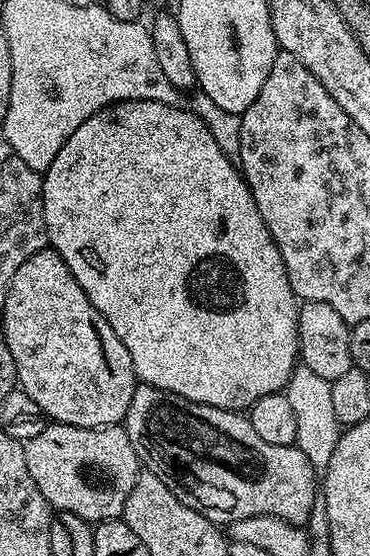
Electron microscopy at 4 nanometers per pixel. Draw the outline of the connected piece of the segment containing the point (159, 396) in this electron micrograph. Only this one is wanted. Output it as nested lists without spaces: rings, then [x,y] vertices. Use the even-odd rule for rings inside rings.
[[[138,383],[134,386],[132,403],[128,403],[124,428],[128,439],[132,443],[132,447],[138,452],[139,458],[144,462],[145,468],[149,472],[155,473],[185,505],[191,505],[194,509],[200,509],[207,515],[223,513],[226,519],[251,517],[252,515],[268,515],[269,517],[279,517],[299,527],[305,526],[309,522],[310,512],[316,498],[316,492],[314,492],[316,472],[313,466],[310,465],[308,458],[304,456],[301,450],[294,445],[275,447],[273,443],[264,443],[264,439],[260,439],[260,435],[256,435],[256,430],[252,428],[249,416],[233,409],[221,409],[220,407],[212,407],[204,403],[189,401],[180,395],[169,393],[166,389],[157,389],[155,385]]]

